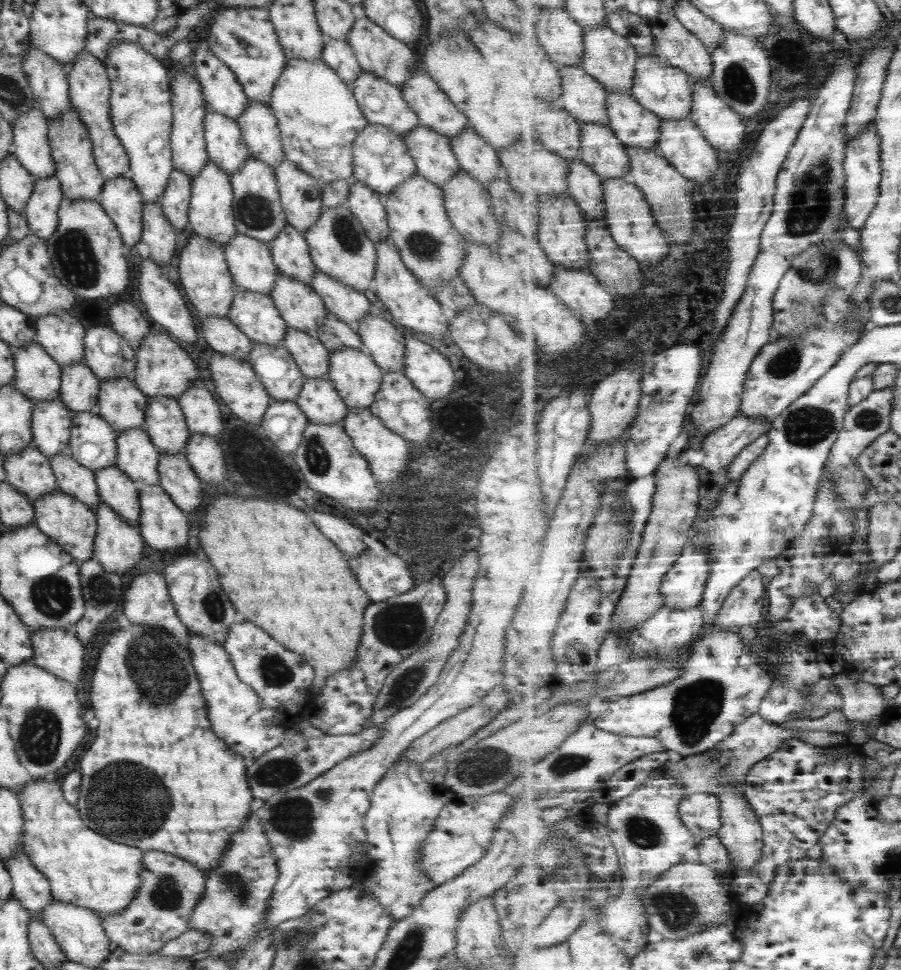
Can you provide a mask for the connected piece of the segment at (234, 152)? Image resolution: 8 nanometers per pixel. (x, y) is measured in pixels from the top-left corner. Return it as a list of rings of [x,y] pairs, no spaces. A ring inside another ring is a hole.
[[[208,108],[203,125],[209,160],[213,160],[226,174],[234,174],[249,157],[249,148],[242,141],[237,119]]]

